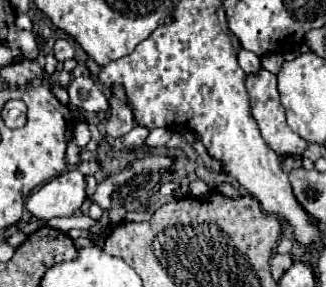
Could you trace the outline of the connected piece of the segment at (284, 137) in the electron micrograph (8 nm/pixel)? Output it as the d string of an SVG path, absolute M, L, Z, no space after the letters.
M261 70L257 76L247 76L247 90L251 98L251 114L269 148L281 156L303 154L307 142L287 126L285 108L277 92L277 76L267 70Z

